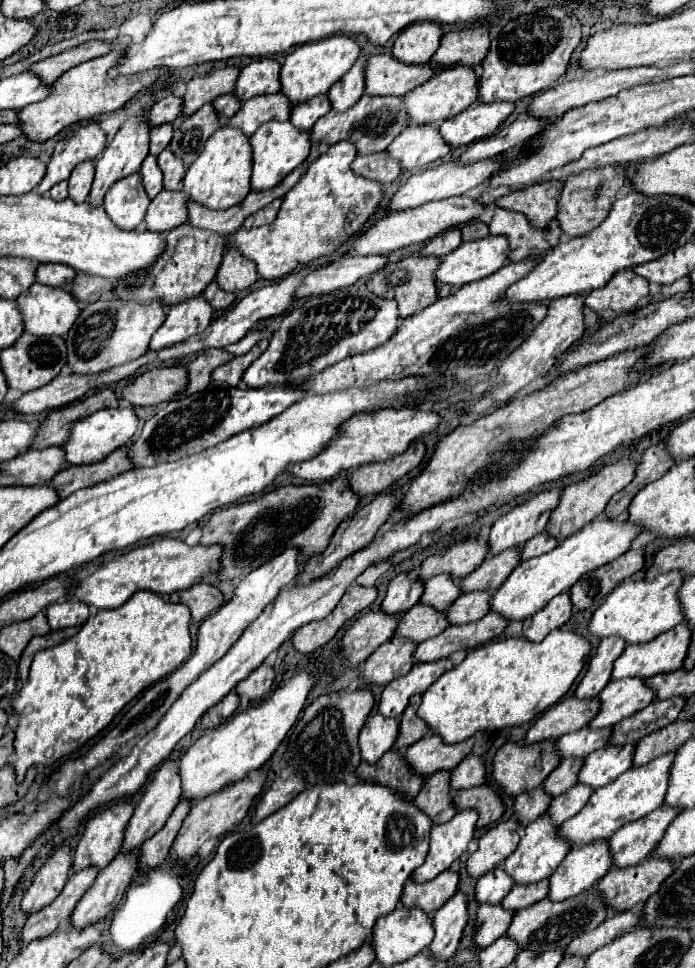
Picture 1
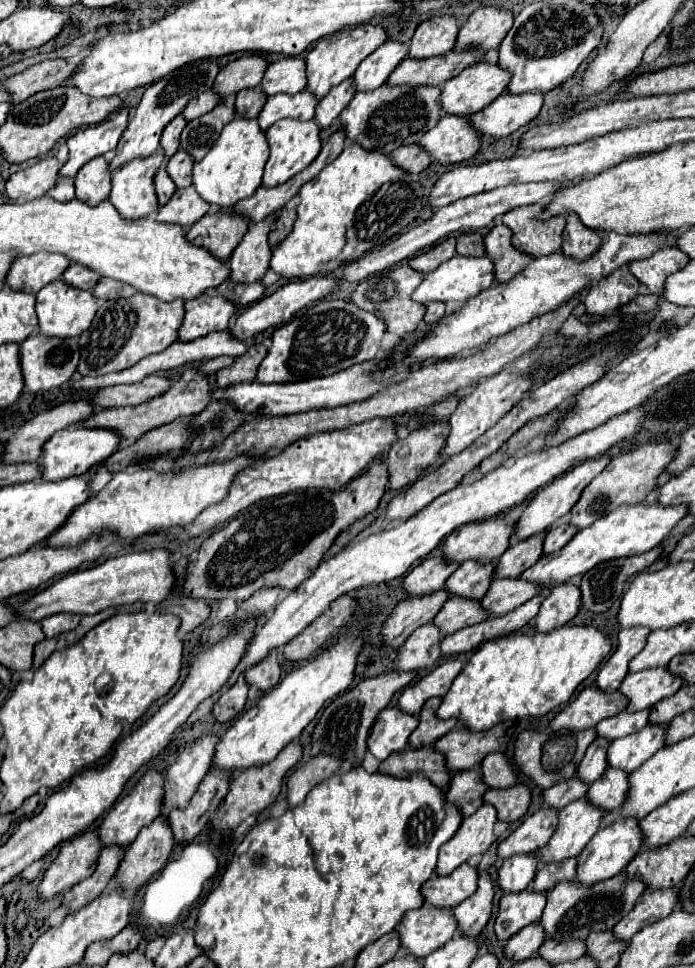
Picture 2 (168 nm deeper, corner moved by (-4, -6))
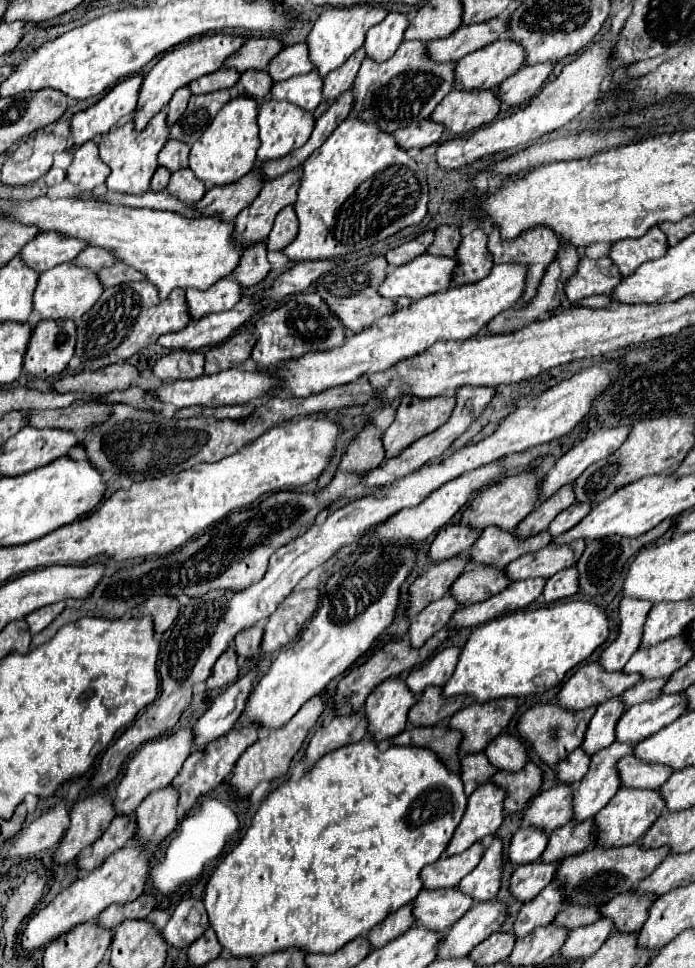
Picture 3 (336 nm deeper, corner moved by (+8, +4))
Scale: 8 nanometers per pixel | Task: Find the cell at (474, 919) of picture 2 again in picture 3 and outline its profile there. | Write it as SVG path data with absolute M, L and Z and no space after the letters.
M494 837L480 865L460 881L458 889L472 895L476 901L494 899L502 883L502 849L504 849L502 839Z

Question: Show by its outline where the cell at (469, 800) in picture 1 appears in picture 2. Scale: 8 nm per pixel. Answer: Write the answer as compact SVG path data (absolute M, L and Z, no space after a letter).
M514 785L508 789L488 789L484 793L484 803L490 803L496 807L498 821L514 823L528 809L530 789L526 785Z

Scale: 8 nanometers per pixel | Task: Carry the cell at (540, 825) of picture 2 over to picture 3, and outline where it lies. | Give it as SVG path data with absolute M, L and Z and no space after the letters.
M558 783L552 789L542 791L534 797L524 815L524 823L544 829L547 837L568 821L572 821L572 785L568 783Z

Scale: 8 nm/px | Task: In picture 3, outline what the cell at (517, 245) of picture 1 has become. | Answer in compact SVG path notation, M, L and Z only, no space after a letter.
M474 229L456 249L456 277L454 285L468 285L484 279L492 269L492 257L486 251L486 233L484 229Z

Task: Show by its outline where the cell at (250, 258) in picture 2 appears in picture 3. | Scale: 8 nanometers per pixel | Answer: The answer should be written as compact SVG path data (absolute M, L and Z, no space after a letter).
M302 167L292 169L276 179L268 179L260 195L236 217L236 237L246 247L254 241L266 239L276 213L296 203L296 191L300 187Z

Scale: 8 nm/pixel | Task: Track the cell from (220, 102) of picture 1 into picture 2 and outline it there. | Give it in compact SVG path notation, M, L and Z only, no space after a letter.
M256 87L256 89L244 89L236 93L234 107L236 107L236 117L246 117L246 119L256 119L260 113L262 105L266 101L266 95Z

